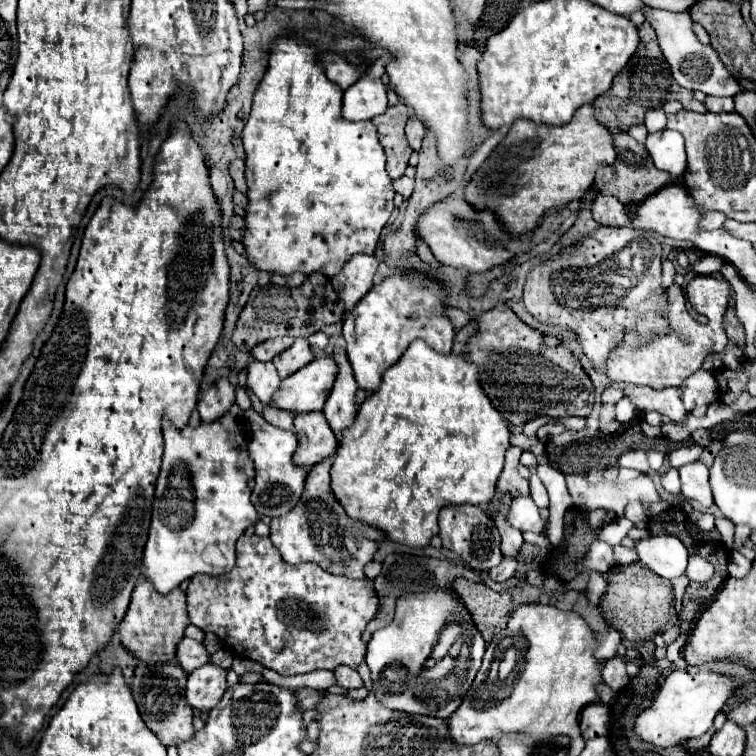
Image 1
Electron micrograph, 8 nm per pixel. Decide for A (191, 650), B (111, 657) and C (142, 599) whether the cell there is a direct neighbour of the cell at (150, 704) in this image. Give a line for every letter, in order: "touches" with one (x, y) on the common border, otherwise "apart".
A: touches (180, 666)
B: touches (133, 674)
C: touches (156, 663)

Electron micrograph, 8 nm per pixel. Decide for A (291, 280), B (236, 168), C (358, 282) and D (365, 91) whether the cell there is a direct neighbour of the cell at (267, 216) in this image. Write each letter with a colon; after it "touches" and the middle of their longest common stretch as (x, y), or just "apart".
A: touches (289, 273)
B: touches (244, 175)
C: touches (350, 259)
D: touches (348, 119)

